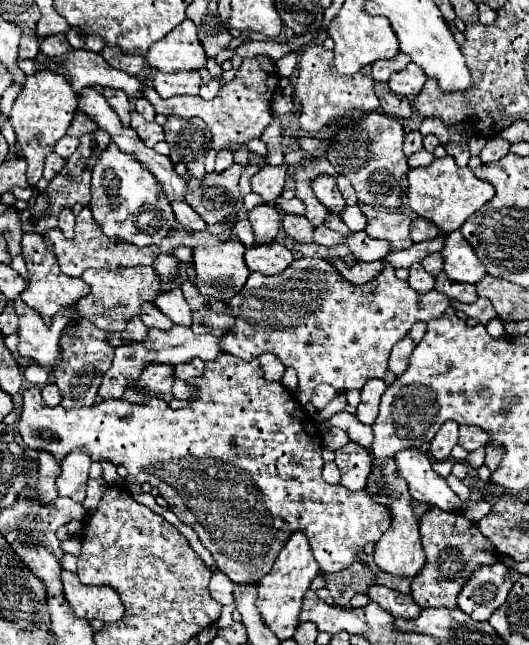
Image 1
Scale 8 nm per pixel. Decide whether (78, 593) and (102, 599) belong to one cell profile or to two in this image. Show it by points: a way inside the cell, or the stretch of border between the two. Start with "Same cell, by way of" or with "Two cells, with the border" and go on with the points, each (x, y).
Same cell, by way of (102, 604)

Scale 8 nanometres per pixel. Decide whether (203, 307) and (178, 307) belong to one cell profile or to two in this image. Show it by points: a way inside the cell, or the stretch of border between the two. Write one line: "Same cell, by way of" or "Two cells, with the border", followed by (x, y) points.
Two cells, with the border (181, 287), (184, 298), (186, 299), (186, 302), (188, 302), (188, 304), (190, 305), (191, 313), (193, 316), (193, 324), (190, 327)

